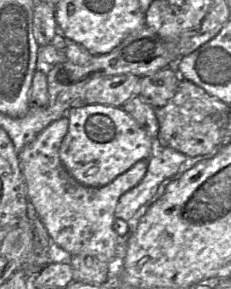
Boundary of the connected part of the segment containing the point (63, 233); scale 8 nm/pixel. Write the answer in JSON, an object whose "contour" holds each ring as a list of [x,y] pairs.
{"contour":[[[68,116],[51,122],[18,153],[19,166],[27,186],[28,200],[35,206],[52,241],[73,255],[93,256],[110,263],[116,258],[119,235],[113,228],[120,197],[144,178],[148,160],[141,160],[111,183],[89,187],[76,181],[63,166],[59,150],[69,129]]]}

